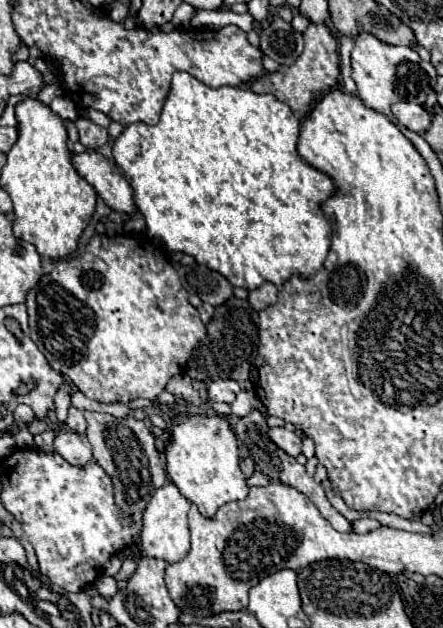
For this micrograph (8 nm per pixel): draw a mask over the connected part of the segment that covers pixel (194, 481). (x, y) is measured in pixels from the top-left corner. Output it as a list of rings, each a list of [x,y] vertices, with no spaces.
[[[176,415],[172,417],[170,443],[164,451],[166,471],[180,493],[198,505],[204,517],[212,517],[220,505],[246,499],[248,485],[240,471],[238,441],[228,423],[220,415]]]

